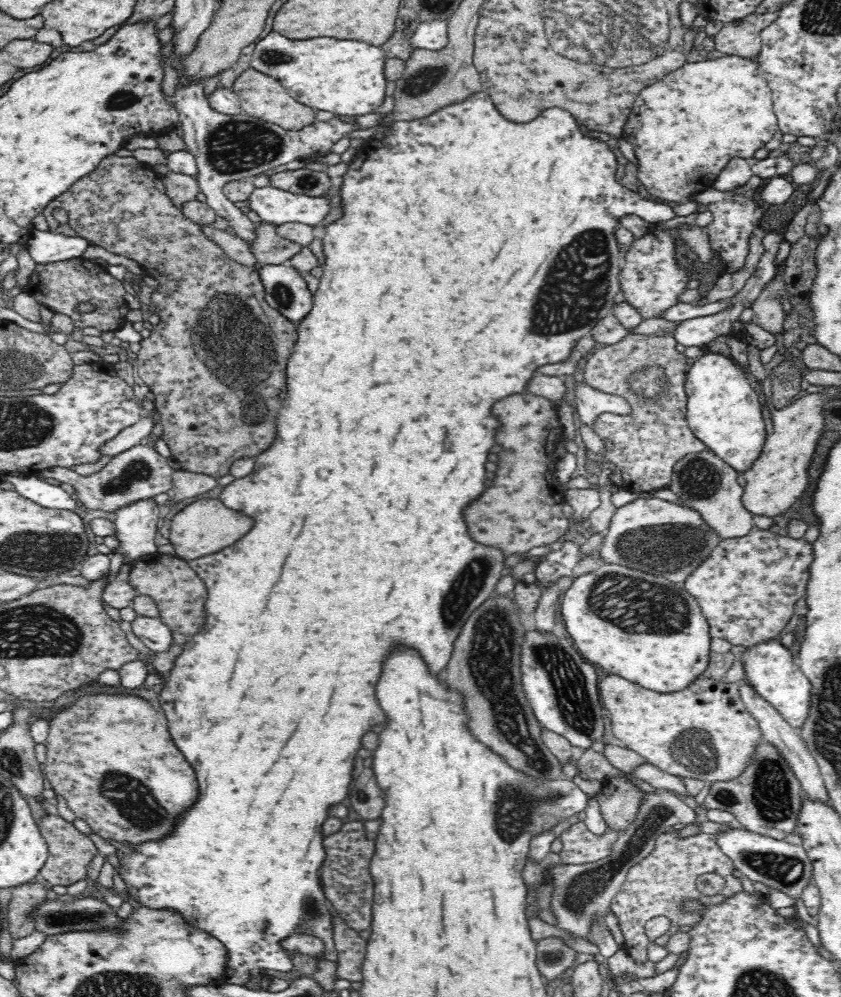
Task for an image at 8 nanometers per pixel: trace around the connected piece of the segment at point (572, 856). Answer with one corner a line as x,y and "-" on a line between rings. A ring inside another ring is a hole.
584,821
568,827
559,837
563,849
559,852
563,864
586,864
610,856
612,846
621,832
606,830
596,835
587,828

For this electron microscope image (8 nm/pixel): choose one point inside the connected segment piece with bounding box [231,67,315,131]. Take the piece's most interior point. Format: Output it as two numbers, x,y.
260,96

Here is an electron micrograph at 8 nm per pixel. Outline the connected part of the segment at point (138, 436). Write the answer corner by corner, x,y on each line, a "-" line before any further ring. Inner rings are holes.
144,413
143,417
136,424
128,426
114,438
107,440
102,446
99,446
99,453
102,457
116,456
128,450
131,446
136,446
139,442
142,442
152,432
153,426
154,421
152,421
151,414

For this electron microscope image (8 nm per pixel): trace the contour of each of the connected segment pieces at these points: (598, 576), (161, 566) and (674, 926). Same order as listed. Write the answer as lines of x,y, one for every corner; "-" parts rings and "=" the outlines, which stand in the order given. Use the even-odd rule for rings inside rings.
606,563
604,566
600,566
598,570
584,574
584,576
578,576
578,578
574,580
570,589
566,590
566,594
561,597
560,610
562,611
563,623
566,625
566,628
568,628
570,636
574,638
574,644
576,644
578,652
580,652
584,658
602,664
604,668
616,672
618,676
622,676
622,678
626,678
629,682
634,682
634,684
642,686
647,690
654,690
660,694
672,694
684,690
684,688
690,686
692,682
695,682
700,675
706,672
710,658
712,657
710,656
710,652
712,652
710,650
710,626
707,619
702,615
698,601
692,597
685,588
680,588
678,584
672,583
663,577
653,576
640,570
632,570
626,566
=
154,553
141,556
130,570
130,585
139,595
153,598
158,607
161,622
170,631
180,632
186,638
198,634
206,622
207,613
204,604
208,598
205,583
197,572
189,566
189,562
175,555
=
678,831
659,834
655,840
654,850
640,862
630,867
625,884
616,897
612,899
610,909
618,918
618,926
624,936
622,948
634,959
637,964
648,962
646,948
650,940
646,935
646,922
656,916
666,916
671,921
669,931
654,940
654,944
663,946
672,934
678,932
680,926
690,926
702,920
700,911
686,911
684,902
697,900
701,908
722,904
728,896
742,892
742,881
733,876
735,866
732,859
718,848
716,835
699,833
689,837
680,837
-
714,872
726,880
724,888
719,894
713,896
702,895
696,887
696,878
700,874

